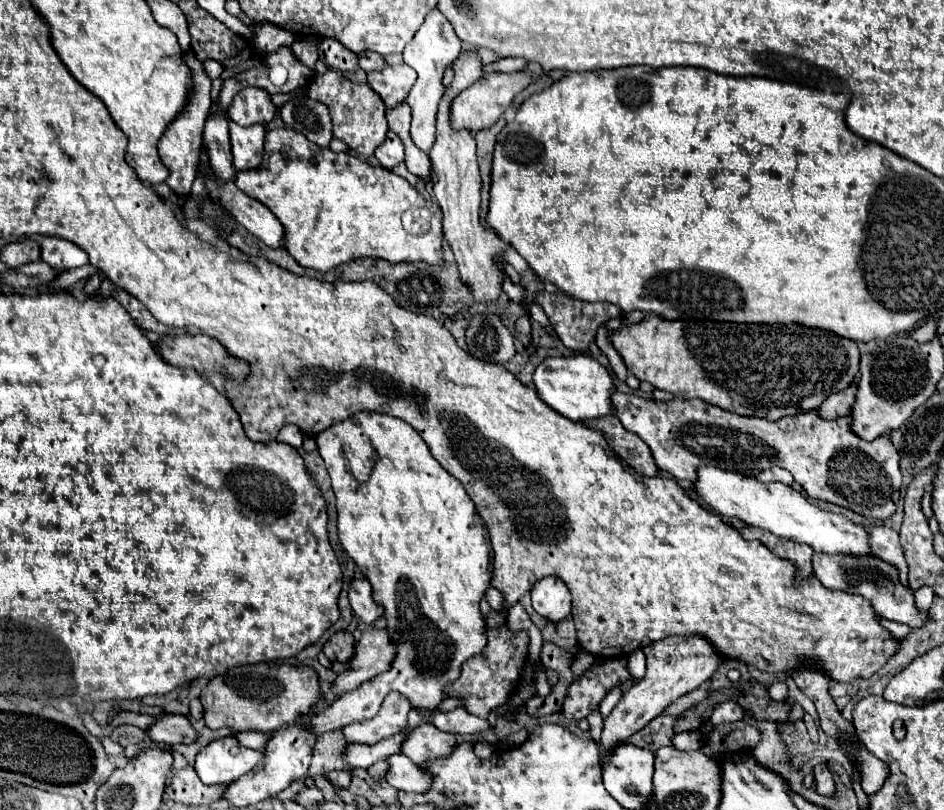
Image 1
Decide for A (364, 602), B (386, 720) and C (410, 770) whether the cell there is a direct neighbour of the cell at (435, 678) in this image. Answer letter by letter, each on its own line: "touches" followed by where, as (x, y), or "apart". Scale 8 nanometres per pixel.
A: touches (372, 596)
B: touches (380, 707)
C: apart

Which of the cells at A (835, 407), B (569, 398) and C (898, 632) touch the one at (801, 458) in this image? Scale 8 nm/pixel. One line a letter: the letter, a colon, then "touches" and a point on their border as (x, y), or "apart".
A: touches (832, 418)
B: touches (613, 403)
C: apart

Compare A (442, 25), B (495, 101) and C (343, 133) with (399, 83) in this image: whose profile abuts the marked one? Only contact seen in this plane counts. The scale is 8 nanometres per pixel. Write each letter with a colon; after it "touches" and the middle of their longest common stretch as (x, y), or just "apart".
A: touches (416, 78)
B: apart
C: touches (376, 93)

